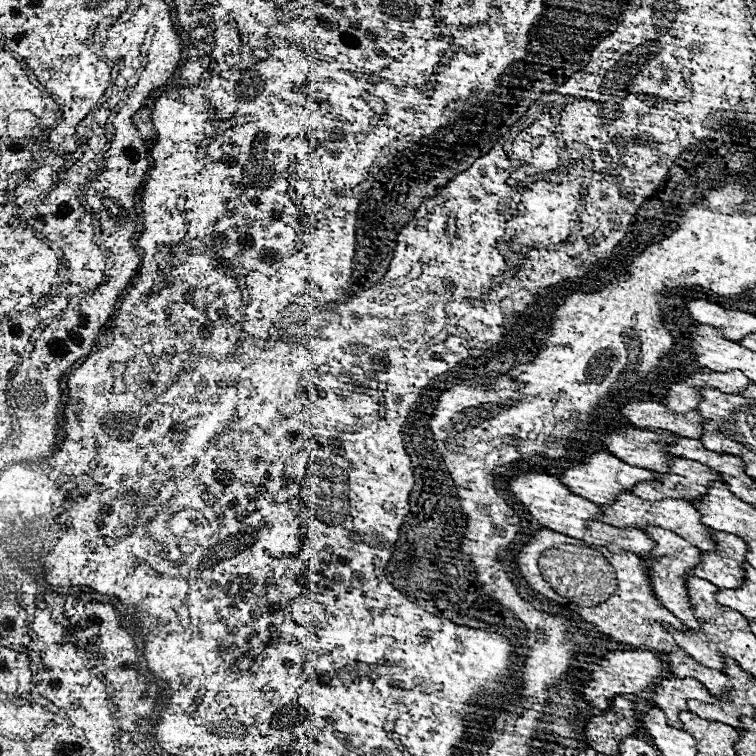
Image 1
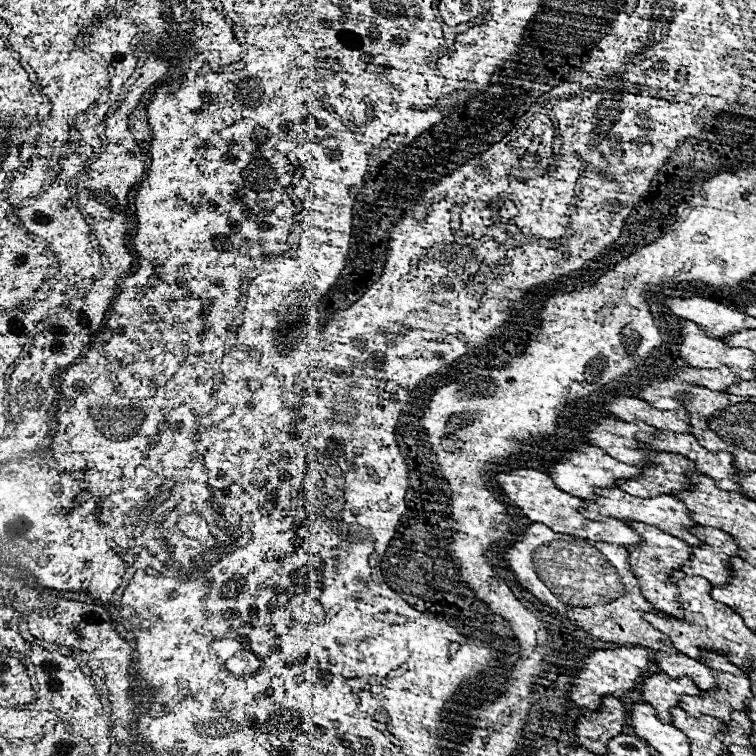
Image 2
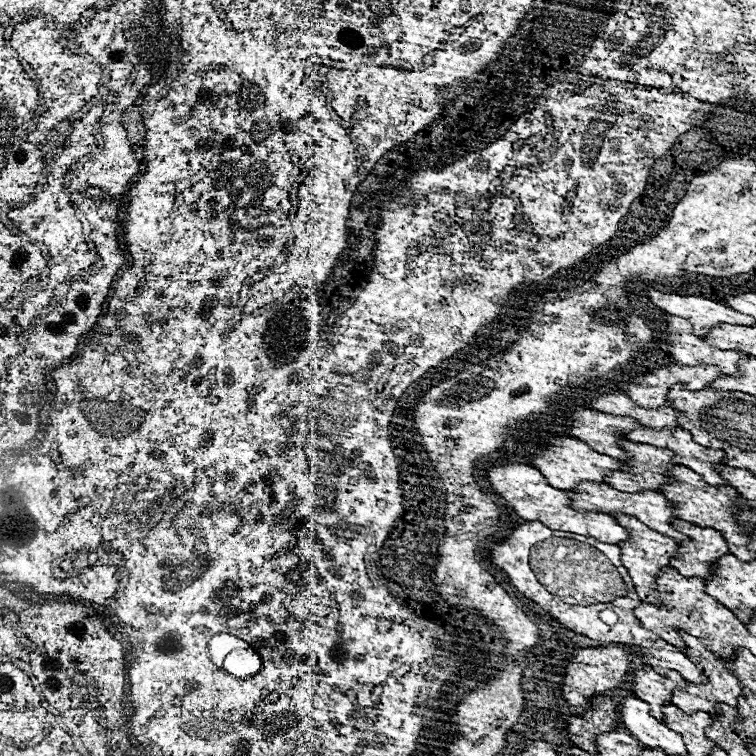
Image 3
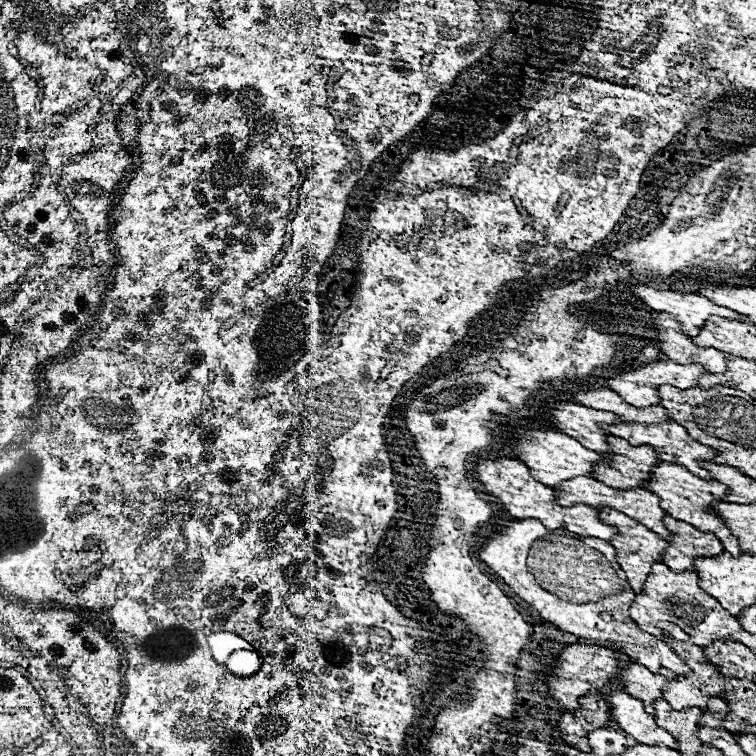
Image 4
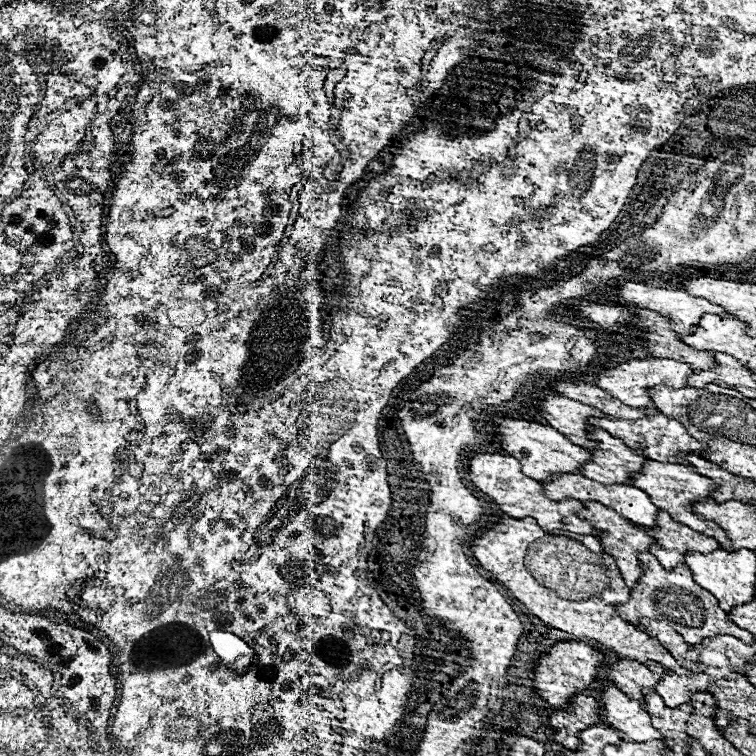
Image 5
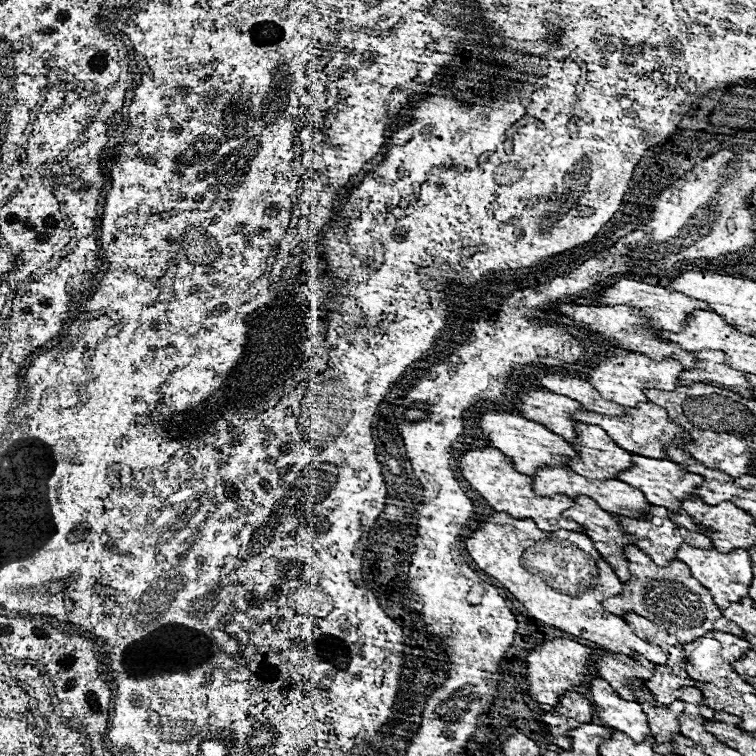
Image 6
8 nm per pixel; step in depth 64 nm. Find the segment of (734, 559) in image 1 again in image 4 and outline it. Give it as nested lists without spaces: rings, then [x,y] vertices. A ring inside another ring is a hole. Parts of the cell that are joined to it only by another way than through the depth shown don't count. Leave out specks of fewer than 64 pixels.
[[[664,516],[664,526],[674,534],[668,538],[670,546],[664,552],[664,564],[674,572],[696,572],[696,558],[712,558],[724,552],[722,542],[714,534],[700,532],[686,522],[676,522],[672,516]]]

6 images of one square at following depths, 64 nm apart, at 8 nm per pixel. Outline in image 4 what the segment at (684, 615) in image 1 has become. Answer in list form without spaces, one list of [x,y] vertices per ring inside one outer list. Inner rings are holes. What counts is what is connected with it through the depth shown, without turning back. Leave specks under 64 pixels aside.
[[[598,508],[600,512],[600,518],[610,524],[610,526],[616,526],[618,528],[618,536],[610,540],[610,544],[618,550],[618,564],[622,566],[622,570],[626,572],[628,576],[628,582],[630,586],[634,588],[636,594],[642,594],[642,588],[644,588],[644,582],[652,570],[652,564],[654,562],[662,562],[662,554],[664,550],[668,548],[668,540],[660,538],[656,532],[648,530],[646,526],[640,526],[640,522],[636,522],[634,518],[628,518],[626,514],[620,514],[616,510],[608,510],[608,508]]]

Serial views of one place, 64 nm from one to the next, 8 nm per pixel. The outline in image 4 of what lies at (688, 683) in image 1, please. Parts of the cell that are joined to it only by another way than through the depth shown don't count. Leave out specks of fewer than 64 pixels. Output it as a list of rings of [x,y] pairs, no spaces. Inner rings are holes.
[[[632,662],[630,666],[622,668],[618,672],[620,680],[624,682],[626,690],[630,696],[646,702],[646,704],[652,704],[654,700],[658,698],[664,698],[664,686],[668,682],[668,678],[660,676],[660,674],[652,674],[646,666],[642,664],[636,664]]]

